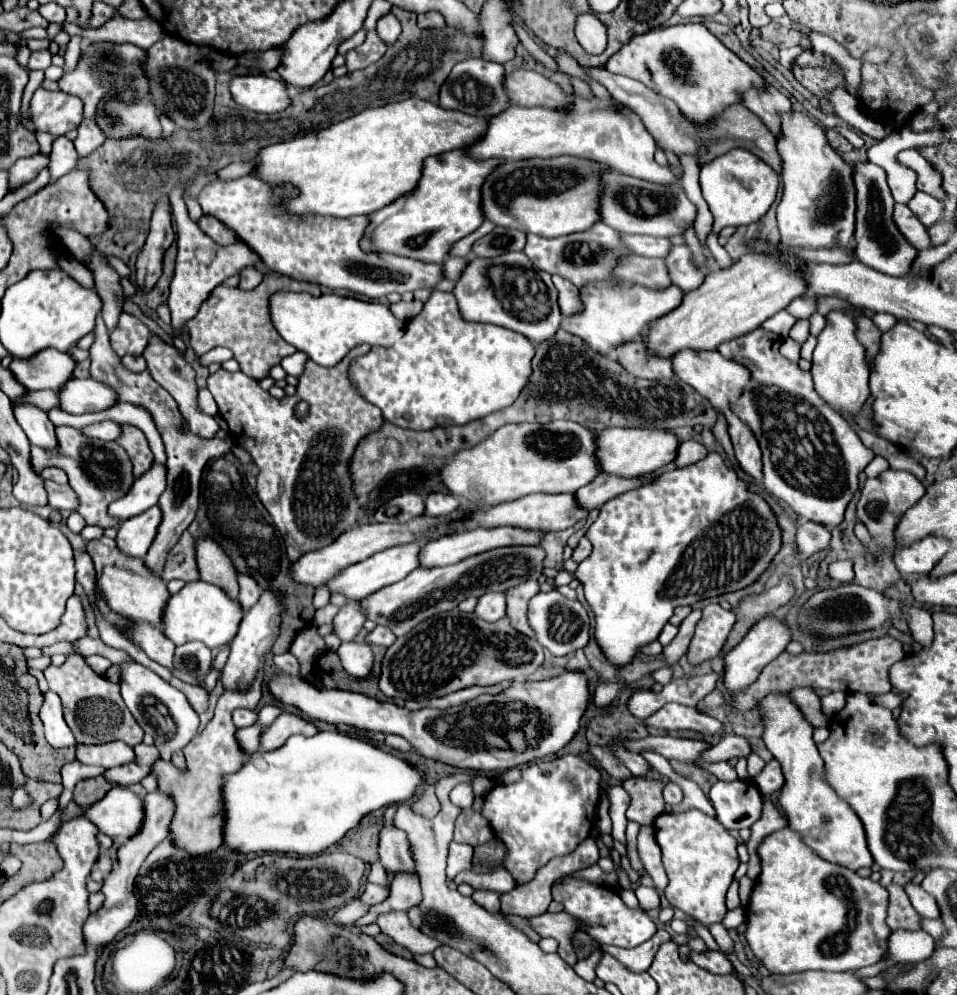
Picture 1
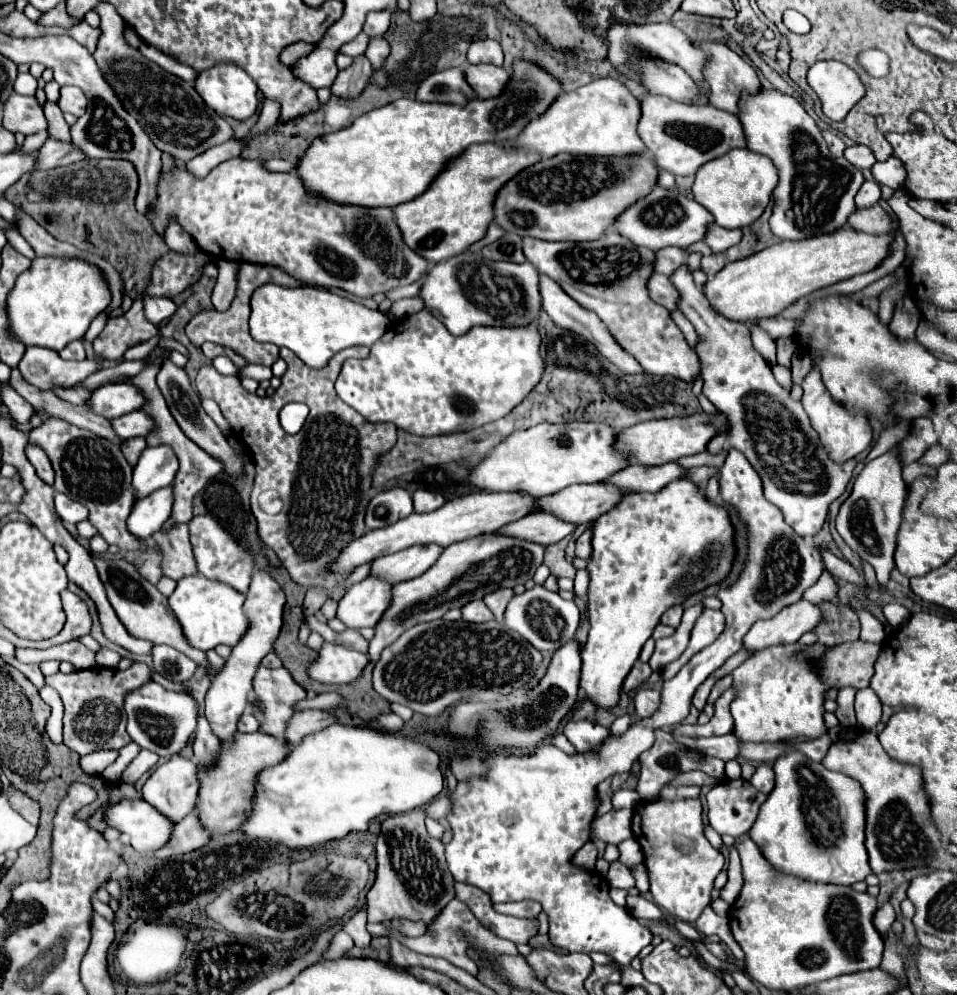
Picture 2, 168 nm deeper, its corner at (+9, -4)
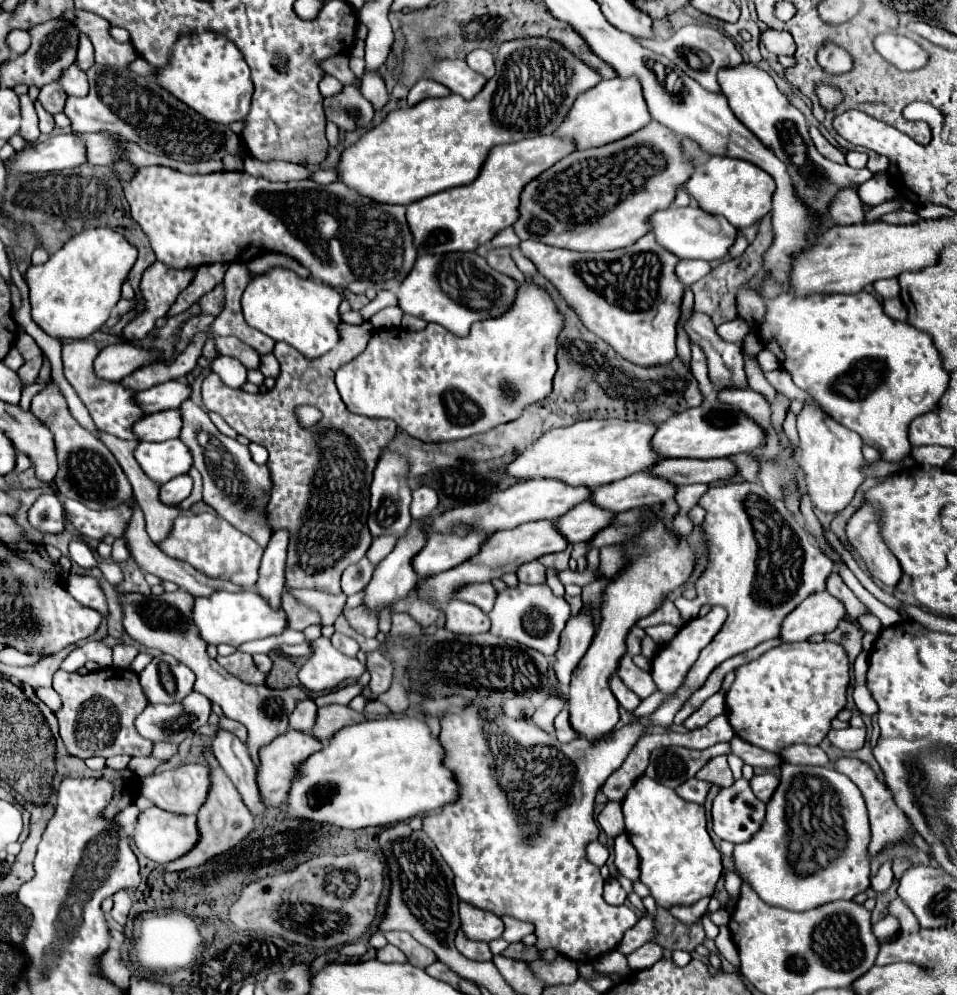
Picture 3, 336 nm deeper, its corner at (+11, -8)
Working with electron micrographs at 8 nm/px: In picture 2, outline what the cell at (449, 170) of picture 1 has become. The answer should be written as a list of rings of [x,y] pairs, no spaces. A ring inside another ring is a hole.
[[[500,143],[470,145],[466,151],[446,163],[446,167],[434,177],[422,195],[394,207],[394,221],[404,243],[432,263],[460,255],[460,251],[466,251],[472,243],[486,235],[486,229],[492,221],[492,199],[496,191],[508,179],[512,179],[516,171],[530,167],[538,159],[540,155],[508,151],[508,147],[500,147]]]

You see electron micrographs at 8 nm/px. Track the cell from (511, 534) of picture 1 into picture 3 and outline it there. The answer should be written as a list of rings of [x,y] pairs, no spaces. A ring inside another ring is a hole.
[[[586,501],[574,507],[574,511],[562,515],[556,523],[558,529],[566,533],[570,543],[578,543],[578,541],[590,541],[598,531],[608,527],[614,521],[614,517],[616,517],[614,511],[598,507],[592,501]]]

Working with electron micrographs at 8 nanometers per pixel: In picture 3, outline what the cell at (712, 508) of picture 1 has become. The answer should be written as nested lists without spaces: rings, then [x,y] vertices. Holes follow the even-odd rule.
[[[650,517],[648,529],[642,537],[636,539],[636,547],[628,547],[630,565],[614,579],[604,593],[602,605],[602,623],[594,635],[592,645],[588,647],[586,655],[578,663],[572,673],[570,693],[568,693],[568,711],[570,711],[570,725],[578,737],[588,741],[598,741],[608,735],[614,725],[618,723],[618,701],[612,697],[608,687],[608,677],[616,673],[618,659],[626,653],[626,635],[630,627],[636,625],[638,619],[650,615],[660,601],[666,597],[668,591],[674,591],[682,585],[694,567],[694,555],[686,541],[676,539],[664,523],[656,517]]]

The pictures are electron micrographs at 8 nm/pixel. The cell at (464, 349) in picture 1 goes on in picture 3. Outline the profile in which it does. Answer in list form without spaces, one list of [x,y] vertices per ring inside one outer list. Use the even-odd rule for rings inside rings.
[[[522,283],[506,313],[474,323],[466,337],[458,337],[438,323],[428,323],[422,331],[394,327],[372,333],[368,347],[336,371],[334,383],[352,413],[394,419],[400,429],[420,441],[466,439],[518,419],[528,405],[548,397],[556,373],[558,335],[562,327],[564,315],[556,309],[550,293],[534,283]]]

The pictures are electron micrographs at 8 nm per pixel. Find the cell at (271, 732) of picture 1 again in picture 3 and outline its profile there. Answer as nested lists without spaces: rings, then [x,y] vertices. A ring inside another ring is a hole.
[[[326,705],[326,707],[318,709],[318,723],[314,725],[314,729],[310,733],[318,735],[318,739],[322,739],[326,743],[342,727],[362,723],[366,719],[368,717],[364,713],[358,713],[358,711],[350,709],[348,705]]]

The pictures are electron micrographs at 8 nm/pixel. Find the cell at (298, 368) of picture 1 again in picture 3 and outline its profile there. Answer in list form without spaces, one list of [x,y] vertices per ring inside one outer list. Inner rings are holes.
[[[268,353],[268,355],[262,355],[262,357],[260,357],[260,367],[258,367],[258,369],[262,371],[264,377],[278,377],[280,365],[278,365],[276,357],[274,357],[272,353]]]

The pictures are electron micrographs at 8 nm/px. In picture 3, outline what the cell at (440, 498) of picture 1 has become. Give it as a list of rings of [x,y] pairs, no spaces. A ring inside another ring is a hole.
[[[422,485],[418,487],[416,491],[412,491],[412,505],[410,505],[410,515],[412,519],[424,519],[428,517],[438,505],[438,497],[436,497],[436,491]]]

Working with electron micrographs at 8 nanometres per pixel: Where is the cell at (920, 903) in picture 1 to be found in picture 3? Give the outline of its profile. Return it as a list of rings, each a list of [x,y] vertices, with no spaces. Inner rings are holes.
[[[886,915],[882,921],[878,921],[878,923],[874,923],[874,925],[872,925],[872,931],[874,931],[876,939],[892,937],[898,929],[900,929],[900,923],[898,923],[898,919],[896,919],[896,917],[892,917],[892,915]]]

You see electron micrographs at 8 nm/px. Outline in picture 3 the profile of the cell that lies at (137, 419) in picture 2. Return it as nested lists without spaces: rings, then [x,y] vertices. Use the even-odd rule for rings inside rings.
[[[178,409],[144,415],[134,425],[134,433],[142,441],[168,441],[178,437],[180,429],[182,429],[182,413]]]

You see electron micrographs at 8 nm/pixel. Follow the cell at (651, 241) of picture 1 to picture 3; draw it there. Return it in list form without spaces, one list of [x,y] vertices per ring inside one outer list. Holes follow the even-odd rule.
[[[682,259],[678,263],[676,271],[678,271],[678,277],[682,279],[684,285],[692,285],[692,283],[700,281],[702,277],[706,277],[712,271],[712,267],[708,261],[690,261],[690,259],[686,261],[686,259]]]

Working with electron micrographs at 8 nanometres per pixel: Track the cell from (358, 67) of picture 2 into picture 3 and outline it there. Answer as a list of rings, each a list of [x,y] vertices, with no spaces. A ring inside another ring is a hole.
[[[344,87],[340,95],[324,99],[324,111],[328,121],[336,123],[340,131],[364,133],[370,129],[374,119],[374,109],[366,103],[364,95],[356,87]]]

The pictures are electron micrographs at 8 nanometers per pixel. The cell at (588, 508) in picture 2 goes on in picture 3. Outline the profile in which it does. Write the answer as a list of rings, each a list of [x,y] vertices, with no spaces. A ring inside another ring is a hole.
[[[644,471],[644,473],[634,473],[622,481],[614,481],[610,485],[602,485],[594,489],[590,501],[600,503],[600,507],[606,507],[610,511],[622,513],[634,507],[666,503],[674,499],[676,491],[678,485]]]

